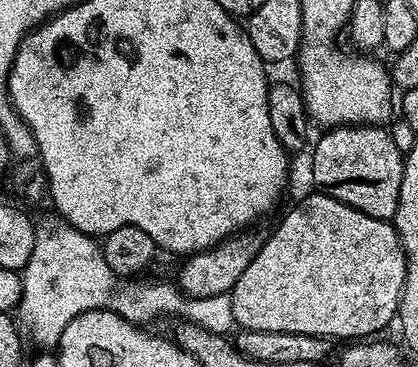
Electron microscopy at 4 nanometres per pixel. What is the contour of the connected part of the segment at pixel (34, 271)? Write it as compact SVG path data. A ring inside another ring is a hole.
M55 214L38 219L35 224L35 250L31 250L31 258L27 258L27 266L21 272L21 302L19 305L19 324L24 335L29 336L38 344L38 349L53 350L58 347L60 335L66 329L67 324L77 315L85 311L95 311L105 309L117 312L125 320L136 326L149 326L152 320L157 320L160 316L181 316L182 321L196 324L203 330L211 330L216 336L225 336L225 320L231 317L231 306L229 297L226 294L215 294L209 298L195 298L187 296L176 283L160 284L157 280L136 279L134 282L121 282L119 277L107 266L105 249L94 237L81 232L75 226L71 226L67 221Z

